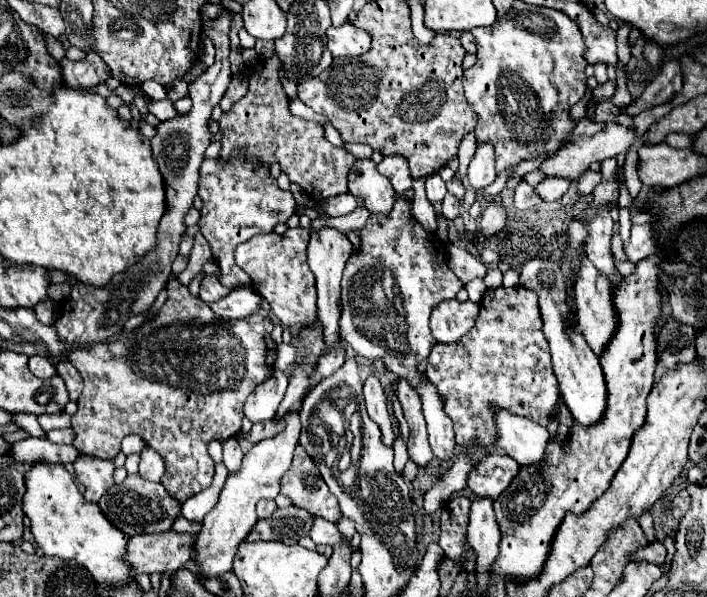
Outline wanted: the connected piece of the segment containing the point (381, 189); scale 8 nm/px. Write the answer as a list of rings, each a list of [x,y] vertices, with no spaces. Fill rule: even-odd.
[[[357,159],[349,173],[349,193],[365,201],[373,213],[389,213],[395,203],[395,191],[387,177],[377,171],[373,159]]]

